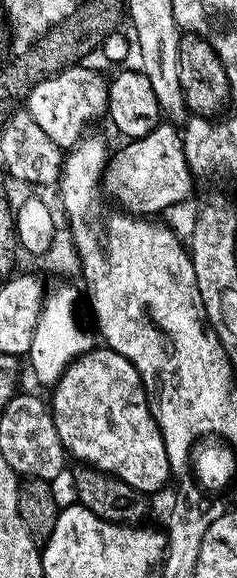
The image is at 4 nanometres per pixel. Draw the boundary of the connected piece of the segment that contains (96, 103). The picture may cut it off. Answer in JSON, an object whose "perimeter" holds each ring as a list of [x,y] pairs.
{"perimeter":[[[87,64],[70,66],[37,83],[25,99],[25,108],[41,124],[42,130],[49,135],[53,144],[64,148],[74,148],[84,137],[83,125],[94,118],[103,118],[107,112],[107,88],[109,82]]]}

